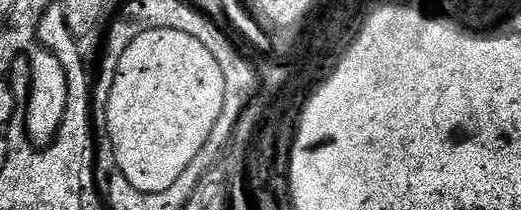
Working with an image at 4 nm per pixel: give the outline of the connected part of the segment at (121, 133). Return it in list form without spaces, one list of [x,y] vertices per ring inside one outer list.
[[[146,30],[140,36],[136,36],[136,40],[132,40],[132,44],[128,44],[124,56],[120,56],[120,64],[116,68],[116,80],[110,89],[108,108],[106,109],[108,136],[112,136],[112,148],[116,152],[118,173],[124,176],[124,180],[128,180],[128,184],[132,184],[132,188],[149,194],[164,192],[168,188],[172,188],[172,184],[176,184],[180,172],[184,172],[184,168],[188,168],[188,164],[192,164],[196,152],[200,152],[200,148],[204,148],[204,144],[208,140],[208,132],[212,132],[216,120],[220,120],[220,108],[224,108],[225,87],[226,81],[224,72],[220,72],[220,64],[216,64],[212,52],[208,52],[208,48],[204,48],[204,44],[200,44],[200,40],[196,40],[190,34],[186,34],[183,30]]]

